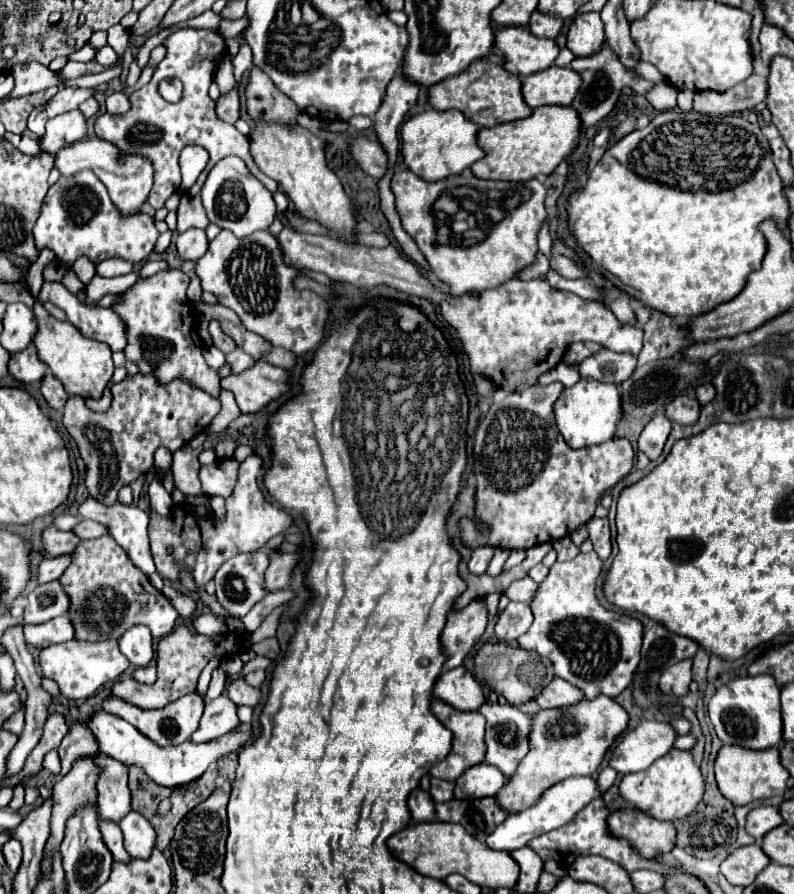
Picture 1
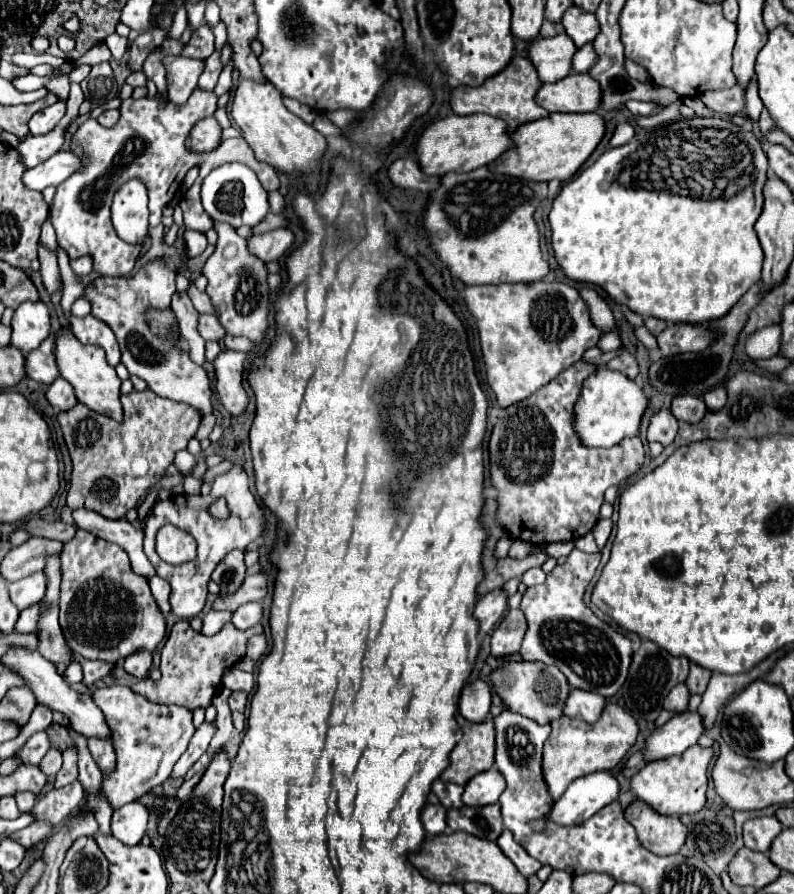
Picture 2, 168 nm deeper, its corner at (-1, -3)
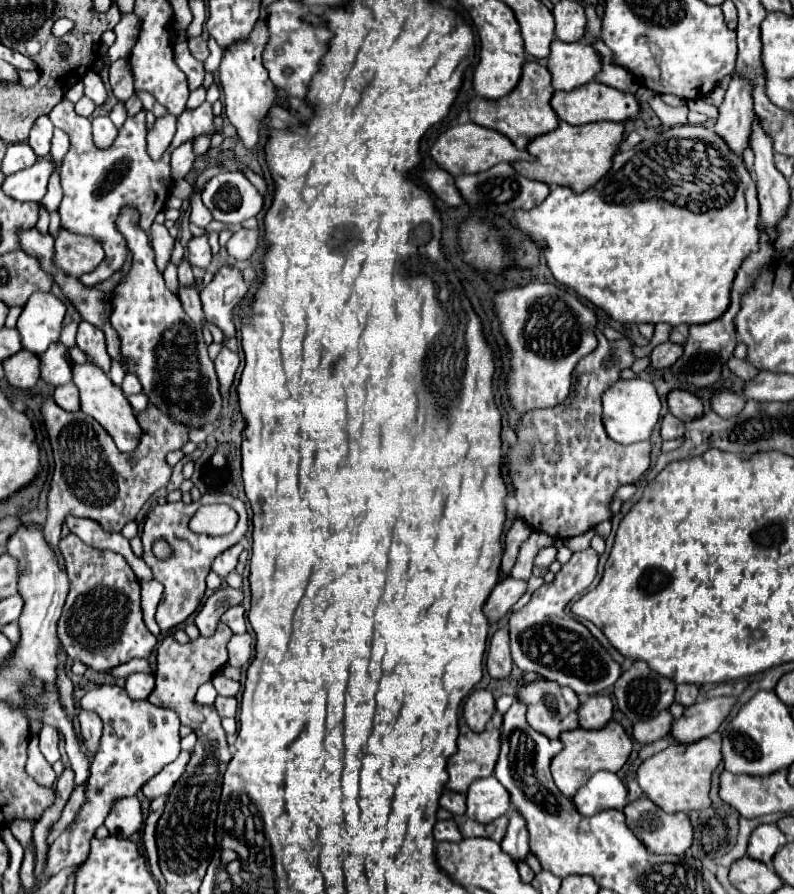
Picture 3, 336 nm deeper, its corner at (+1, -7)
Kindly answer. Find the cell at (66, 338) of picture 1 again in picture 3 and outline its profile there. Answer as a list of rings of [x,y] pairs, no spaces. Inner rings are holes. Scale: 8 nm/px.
[[[91,361],[85,365],[73,365],[73,383],[77,385],[79,395],[81,395],[81,411],[87,413],[89,417],[97,419],[97,423],[113,437],[119,451],[131,453],[131,449],[135,449],[139,445],[141,427],[137,423],[137,415],[135,415],[133,407],[131,407],[129,399],[125,397],[125,393],[121,391],[121,387],[115,387],[111,383],[111,379],[99,367],[95,367]]]

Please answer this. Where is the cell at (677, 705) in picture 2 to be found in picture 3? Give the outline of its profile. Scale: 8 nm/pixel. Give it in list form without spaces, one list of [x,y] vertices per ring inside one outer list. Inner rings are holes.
[[[661,711],[657,717],[649,719],[649,721],[639,721],[633,725],[633,733],[631,737],[635,741],[639,741],[641,745],[649,745],[661,737],[665,737],[671,729],[671,723],[673,723],[673,717],[669,711]]]

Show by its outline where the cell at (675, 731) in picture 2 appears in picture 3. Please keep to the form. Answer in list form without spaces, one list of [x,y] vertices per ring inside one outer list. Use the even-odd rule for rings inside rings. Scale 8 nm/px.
[[[713,697],[699,701],[685,709],[685,713],[673,721],[671,733],[677,743],[693,743],[719,729],[735,707],[737,697]]]

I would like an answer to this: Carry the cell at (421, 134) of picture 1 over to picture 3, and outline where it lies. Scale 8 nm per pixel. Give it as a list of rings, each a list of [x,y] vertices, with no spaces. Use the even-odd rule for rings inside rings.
[[[465,123],[465,125],[455,125],[451,127],[449,131],[441,133],[435,141],[435,145],[431,147],[431,157],[445,169],[449,171],[451,175],[467,175],[467,173],[481,173],[481,171],[487,171],[491,169],[493,165],[501,163],[501,161],[507,161],[507,163],[513,163],[513,161],[535,160],[535,157],[530,155],[526,150],[519,151],[515,149],[515,145],[505,137],[501,135],[499,131],[493,131],[493,129],[487,129],[487,127],[481,127],[481,125],[475,125],[475,123]]]

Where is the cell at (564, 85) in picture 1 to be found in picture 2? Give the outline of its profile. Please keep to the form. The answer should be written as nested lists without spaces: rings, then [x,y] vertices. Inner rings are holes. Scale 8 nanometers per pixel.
[[[571,73],[565,79],[541,85],[535,101],[549,113],[587,113],[597,111],[601,99],[599,83],[587,73]]]

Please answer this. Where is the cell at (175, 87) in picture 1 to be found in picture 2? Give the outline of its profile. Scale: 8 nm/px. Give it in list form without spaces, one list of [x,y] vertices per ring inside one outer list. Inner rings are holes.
[[[163,57],[163,65],[167,69],[167,97],[169,101],[181,105],[189,99],[191,91],[197,87],[197,79],[203,73],[205,63],[201,59],[185,59],[185,57]]]

